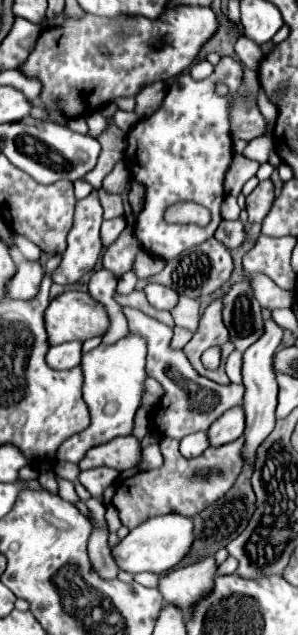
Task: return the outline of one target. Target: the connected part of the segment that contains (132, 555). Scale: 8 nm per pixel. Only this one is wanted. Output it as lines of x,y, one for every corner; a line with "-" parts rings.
164,514
164,516
154,516
140,524
138,528
130,530
130,534
116,546
112,548
114,558
118,558
118,568
136,574
136,572
164,572
176,568
190,552
194,544
194,524
192,518
182,516
182,514

